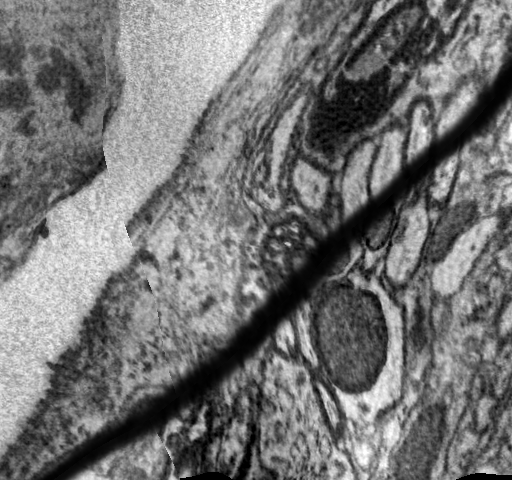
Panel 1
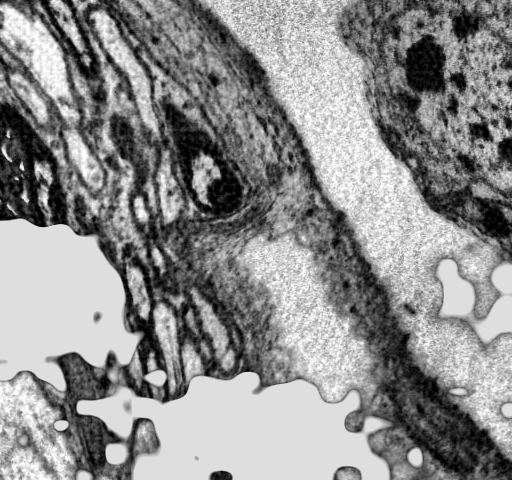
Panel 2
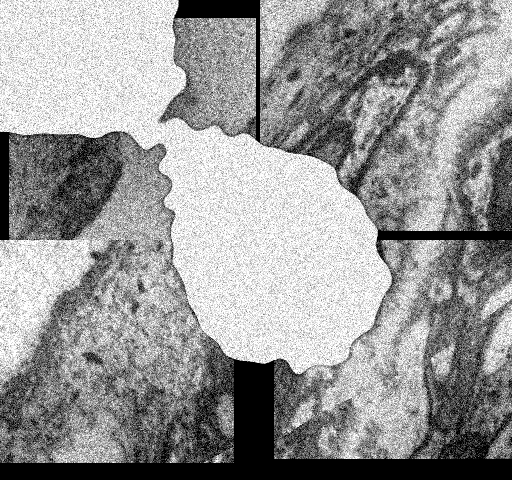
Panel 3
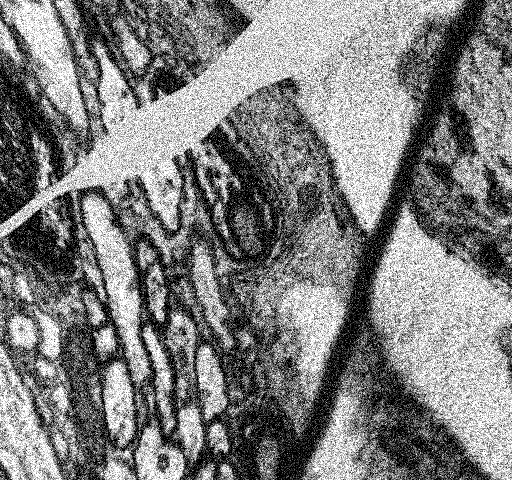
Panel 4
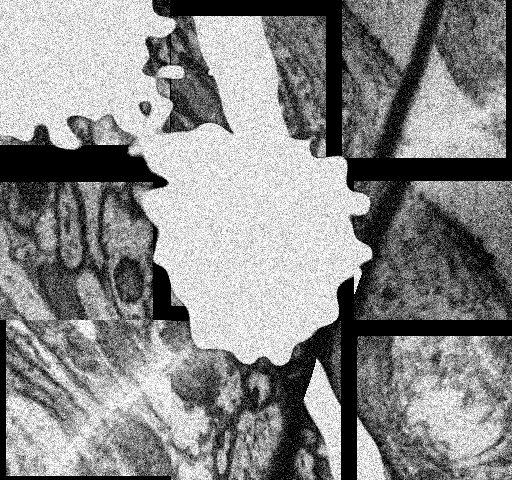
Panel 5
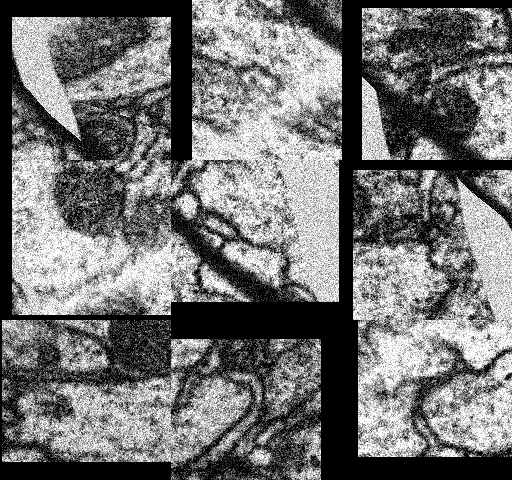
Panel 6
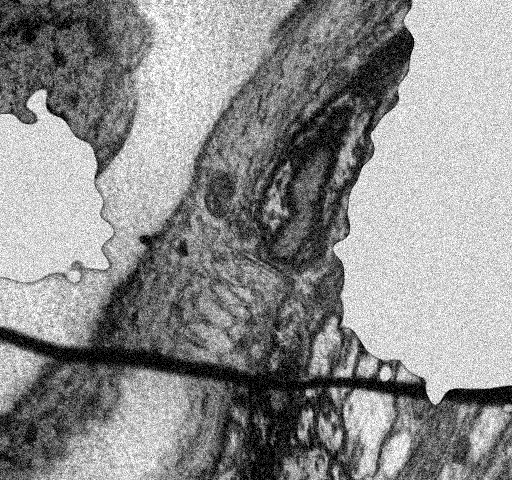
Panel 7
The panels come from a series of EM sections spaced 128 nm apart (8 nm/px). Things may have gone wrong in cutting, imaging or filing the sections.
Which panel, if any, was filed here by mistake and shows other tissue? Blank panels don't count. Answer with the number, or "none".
6

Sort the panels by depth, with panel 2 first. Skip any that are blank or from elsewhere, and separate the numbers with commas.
2, 4, 7, 3, 5, 1

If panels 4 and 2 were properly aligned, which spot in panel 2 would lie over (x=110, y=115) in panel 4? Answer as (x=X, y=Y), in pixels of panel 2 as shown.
(x=110, y=134)

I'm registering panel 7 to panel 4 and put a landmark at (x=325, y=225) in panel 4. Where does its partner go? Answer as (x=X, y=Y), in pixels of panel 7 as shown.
(x=210, y=215)

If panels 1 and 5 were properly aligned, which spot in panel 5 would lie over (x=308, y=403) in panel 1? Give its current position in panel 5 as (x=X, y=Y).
(x=244, y=435)

